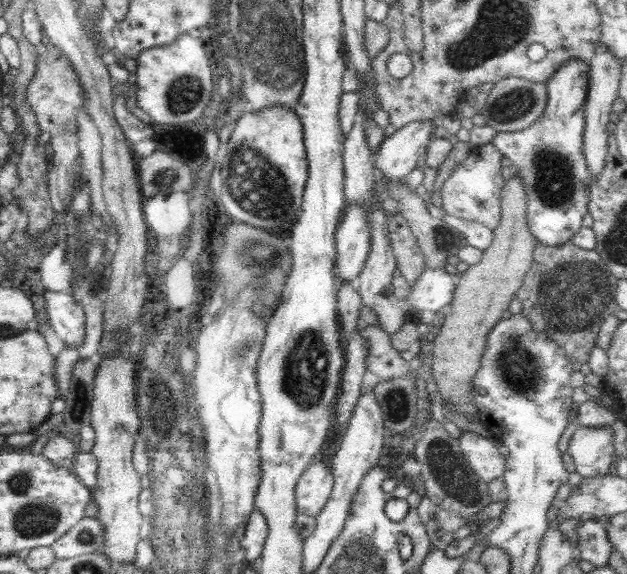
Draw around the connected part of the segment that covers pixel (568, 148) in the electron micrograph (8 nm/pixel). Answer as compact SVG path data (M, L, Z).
M569 59L563 67L557 67L553 78L546 82L548 101L543 115L528 129L517 132L498 132L491 144L513 163L517 175L523 178L527 192L526 221L529 232L543 247L557 247L570 240L583 226L582 220L588 212L591 176L584 159L585 105L591 71L587 63L579 59Z

